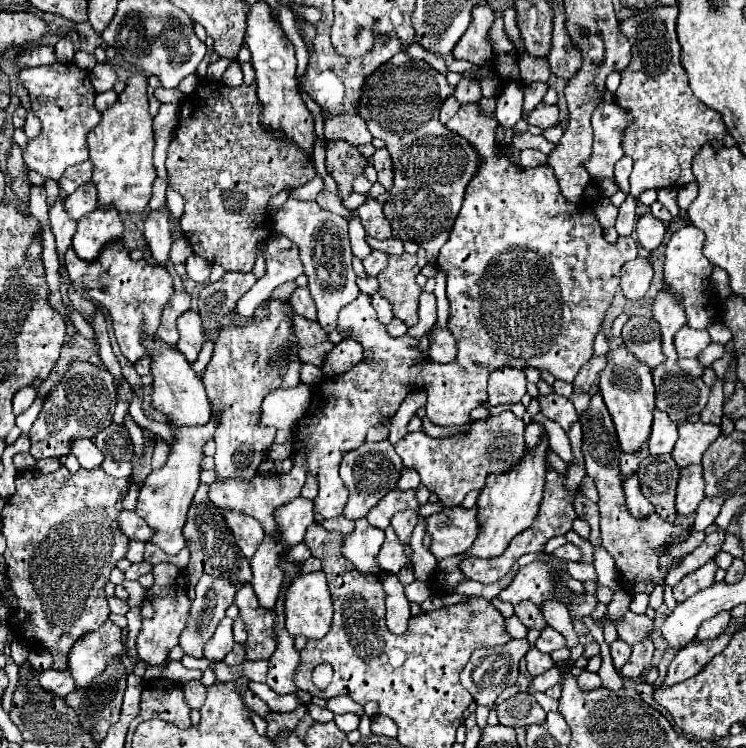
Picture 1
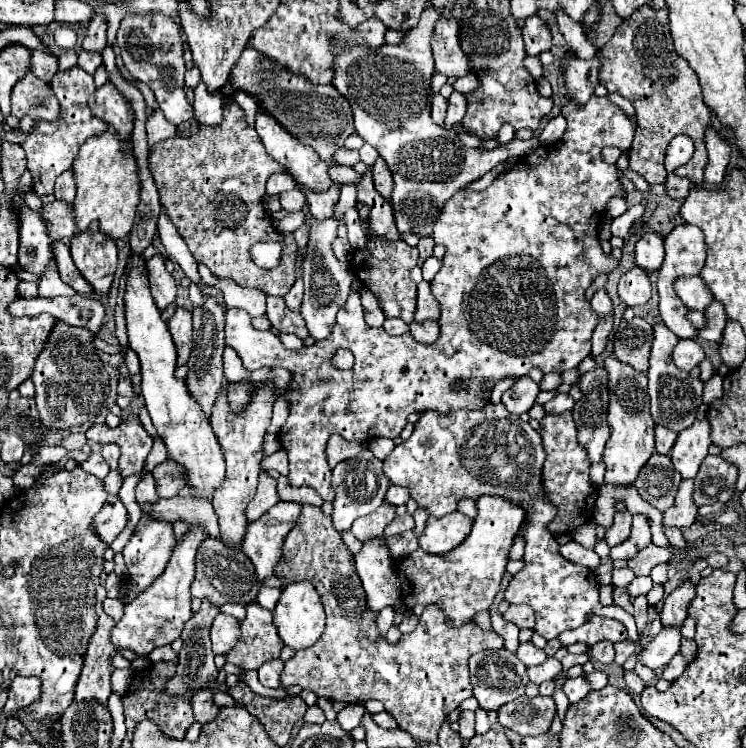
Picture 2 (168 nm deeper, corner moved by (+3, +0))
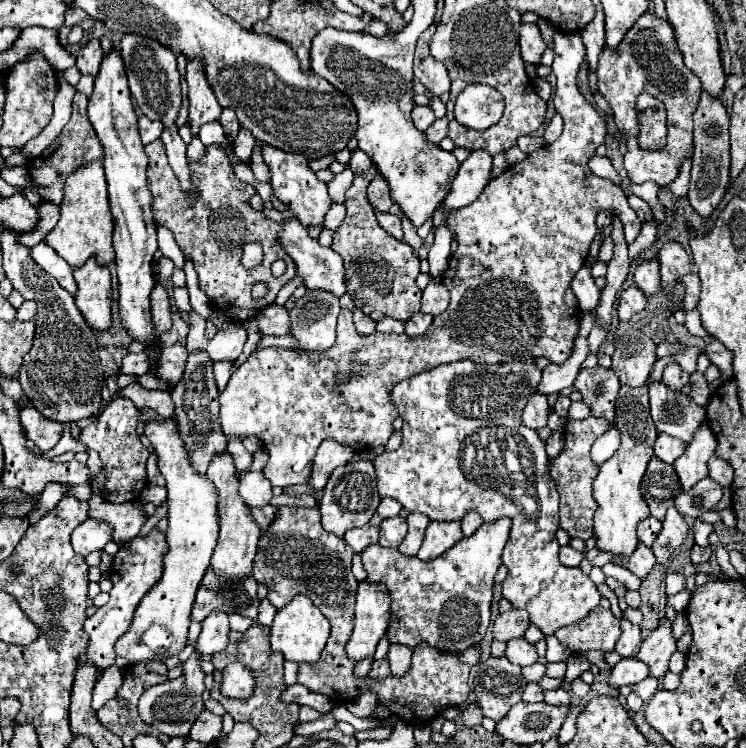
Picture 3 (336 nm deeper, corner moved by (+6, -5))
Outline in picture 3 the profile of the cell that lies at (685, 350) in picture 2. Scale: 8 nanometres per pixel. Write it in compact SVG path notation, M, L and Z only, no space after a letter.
M671 362L665 366L665 372L663 372L663 382L673 388L673 390L681 390L687 382L689 382L689 372L685 372L677 362Z

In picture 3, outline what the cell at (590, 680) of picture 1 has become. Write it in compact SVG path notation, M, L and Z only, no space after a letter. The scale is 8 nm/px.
M557 688L557 690L547 690L545 692L545 702L547 704L557 704L557 706L569 706L571 704L571 696L565 688Z

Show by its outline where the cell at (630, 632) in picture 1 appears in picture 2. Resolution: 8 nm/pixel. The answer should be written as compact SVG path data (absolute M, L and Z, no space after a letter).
M598 617L598 619L590 619L590 623L578 627L578 629L570 629L558 635L558 641L568 647L572 643L586 643L586 645L594 645L598 641L612 641L618 643L626 639L626 627L616 621L616 619L608 619L608 617Z

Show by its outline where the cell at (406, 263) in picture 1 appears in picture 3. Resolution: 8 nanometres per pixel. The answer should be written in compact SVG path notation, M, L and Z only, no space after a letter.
M371 168L367 174L355 176L353 186L347 190L347 218L333 234L333 250L345 262L347 292L353 296L355 306L359 306L375 322L387 316L407 322L407 318L419 312L421 302L421 290L415 284L415 278L419 274L419 258L409 244L391 238L379 226L367 200L367 186L373 180L375 172L377 170Z

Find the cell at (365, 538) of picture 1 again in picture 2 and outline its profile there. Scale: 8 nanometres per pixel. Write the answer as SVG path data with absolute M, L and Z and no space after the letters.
M370 539L362 551L354 557L356 571L366 591L366 605L370 611L380 613L384 607L396 607L400 603L400 587L394 575L394 567L382 539Z

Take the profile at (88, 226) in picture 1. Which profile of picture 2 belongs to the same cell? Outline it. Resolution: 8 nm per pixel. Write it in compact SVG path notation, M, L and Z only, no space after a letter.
M98 227L74 235L70 243L72 259L80 275L92 285L96 295L108 295L116 273L116 243L106 239Z

